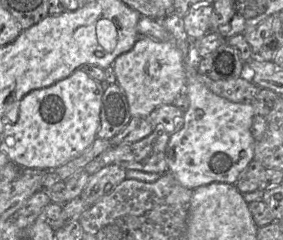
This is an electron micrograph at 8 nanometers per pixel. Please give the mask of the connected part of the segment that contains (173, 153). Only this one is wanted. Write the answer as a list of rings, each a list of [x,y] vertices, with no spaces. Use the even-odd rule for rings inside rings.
[[[186,67],[186,88],[189,107],[184,112],[184,125],[181,130],[171,134],[166,148],[168,172],[184,187],[194,190],[213,182],[235,184],[240,174],[254,159],[256,141],[251,132],[255,115],[251,103],[236,103],[213,93],[198,78],[197,67]]]

